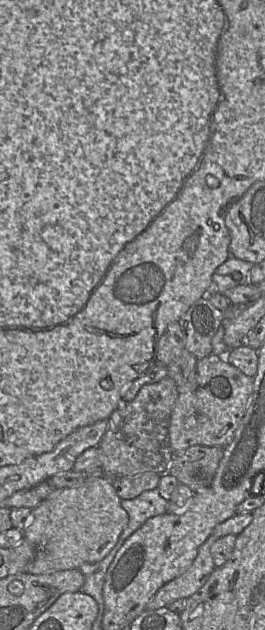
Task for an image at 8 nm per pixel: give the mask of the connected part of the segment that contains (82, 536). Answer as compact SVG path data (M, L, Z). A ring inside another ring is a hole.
M95 476L78 487L54 490L32 510L31 519L22 531L23 539L36 550L35 558L27 566L25 573L52 574L57 571L79 569L84 563L101 561L116 545L128 521L128 514L121 505L121 499L112 485L112 480L106 476Z

